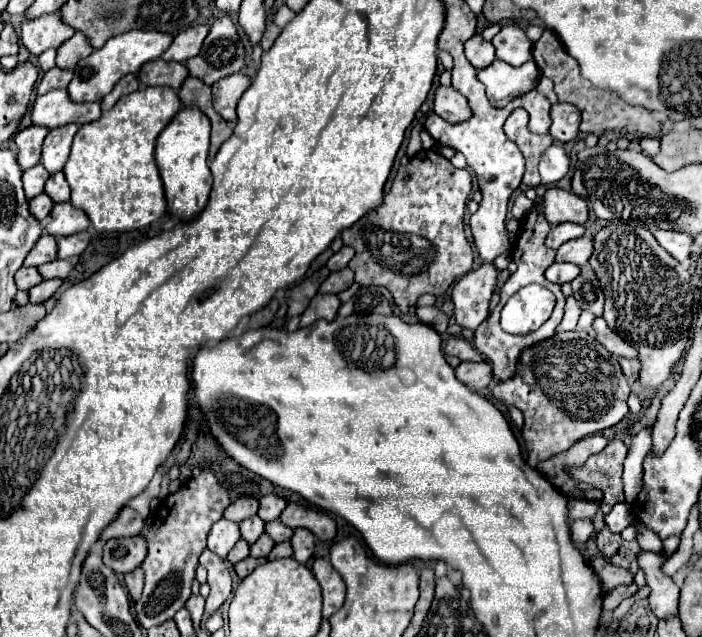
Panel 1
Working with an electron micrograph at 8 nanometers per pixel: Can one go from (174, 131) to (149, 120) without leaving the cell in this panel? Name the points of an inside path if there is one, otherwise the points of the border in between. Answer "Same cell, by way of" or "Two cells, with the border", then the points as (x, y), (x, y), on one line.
Two cells, with the border (167, 211), (164, 184), (155, 162), (154, 151), (157, 136), (159, 136), (165, 129), (165, 126), (169, 124), (171, 118), (183, 106)

